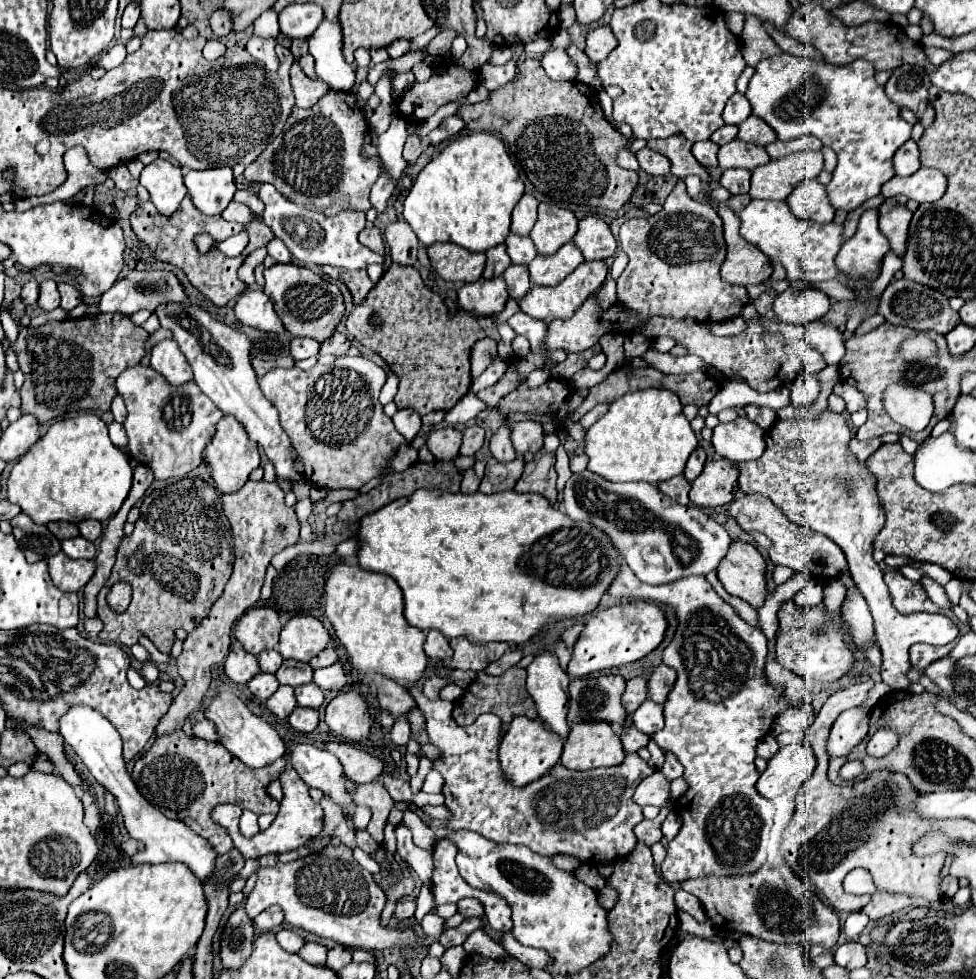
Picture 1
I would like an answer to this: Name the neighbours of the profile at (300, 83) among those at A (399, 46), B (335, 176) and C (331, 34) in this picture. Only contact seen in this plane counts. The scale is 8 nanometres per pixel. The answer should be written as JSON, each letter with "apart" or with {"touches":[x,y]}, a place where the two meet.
{"A":"apart","B":{"touches":[314,104]},"C":{"touches":[324,81]}}

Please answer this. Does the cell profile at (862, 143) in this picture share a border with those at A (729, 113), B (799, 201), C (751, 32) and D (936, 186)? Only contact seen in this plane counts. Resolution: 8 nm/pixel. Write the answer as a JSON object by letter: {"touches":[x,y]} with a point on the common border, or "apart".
{"A":{"touches":[749,103]},"B":{"touches":[828,198]},"C":{"touches":[767,57]},"D":{"touches":[885,182]}}

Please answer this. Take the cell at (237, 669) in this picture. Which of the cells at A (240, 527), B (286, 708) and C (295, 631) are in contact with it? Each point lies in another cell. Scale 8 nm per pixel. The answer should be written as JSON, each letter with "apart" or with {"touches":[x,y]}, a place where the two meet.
{"A":{"touches":[226,656]},"B":"apart","C":"apart"}

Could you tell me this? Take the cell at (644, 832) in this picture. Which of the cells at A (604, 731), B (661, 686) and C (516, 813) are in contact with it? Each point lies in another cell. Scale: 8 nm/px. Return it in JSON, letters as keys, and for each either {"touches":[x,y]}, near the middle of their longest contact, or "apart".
{"A":"apart","B":"apart","C":{"touches":[635,826]}}

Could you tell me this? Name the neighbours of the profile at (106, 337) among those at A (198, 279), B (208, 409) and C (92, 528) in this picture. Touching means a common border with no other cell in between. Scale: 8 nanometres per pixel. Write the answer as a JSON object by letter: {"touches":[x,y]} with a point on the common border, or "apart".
{"A":"apart","B":{"touches":[121,373]},"C":"apart"}

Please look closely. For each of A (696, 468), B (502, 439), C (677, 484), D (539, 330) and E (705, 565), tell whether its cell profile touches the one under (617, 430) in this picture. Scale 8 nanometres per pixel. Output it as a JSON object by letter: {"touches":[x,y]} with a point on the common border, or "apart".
{"A":{"touches":[687,459]},"B":"apart","C":{"touches":[670,478]},"D":"apart","E":{"touches":[619,481]}}

